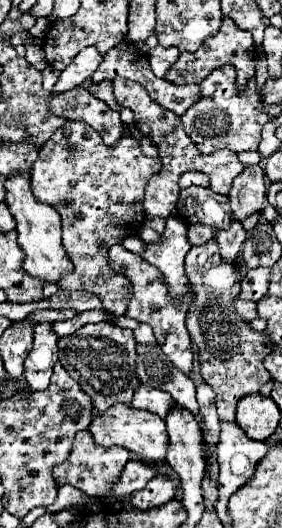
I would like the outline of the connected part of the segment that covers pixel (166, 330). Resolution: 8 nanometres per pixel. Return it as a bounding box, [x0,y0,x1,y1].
[109,245,195,373]

